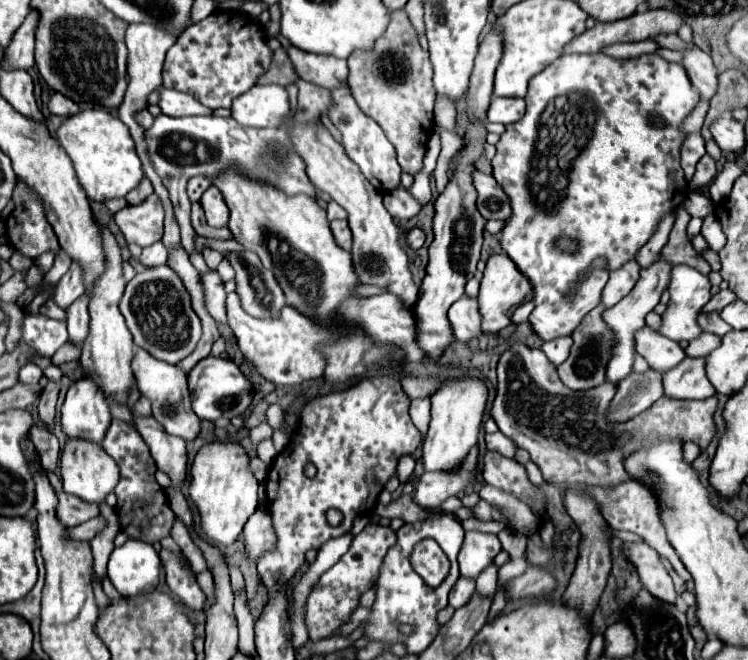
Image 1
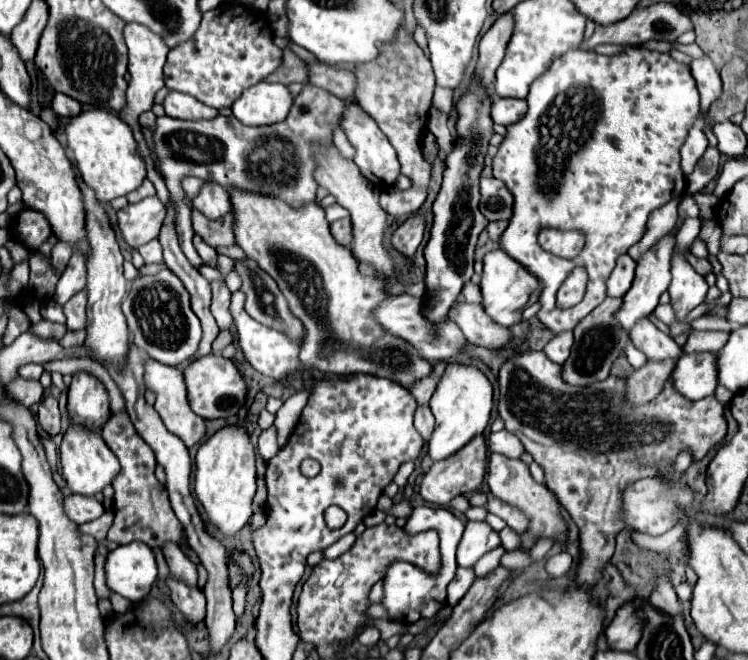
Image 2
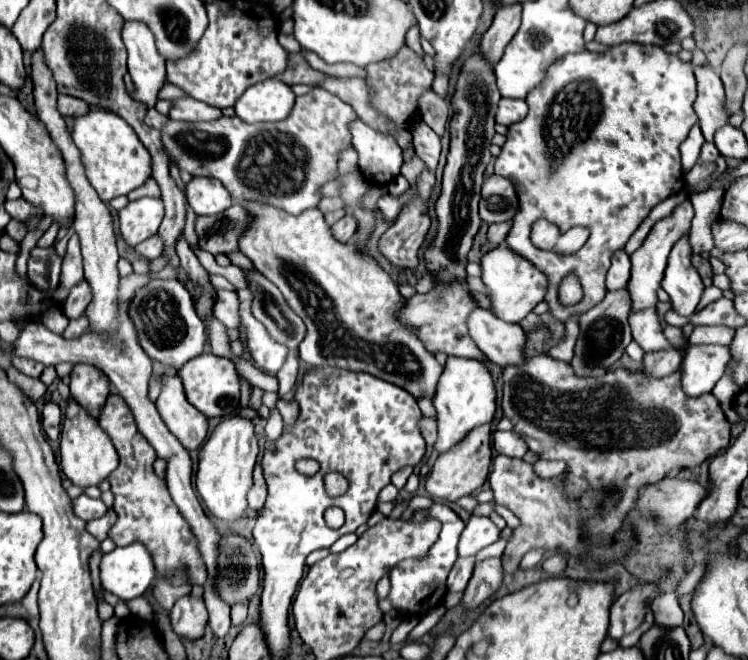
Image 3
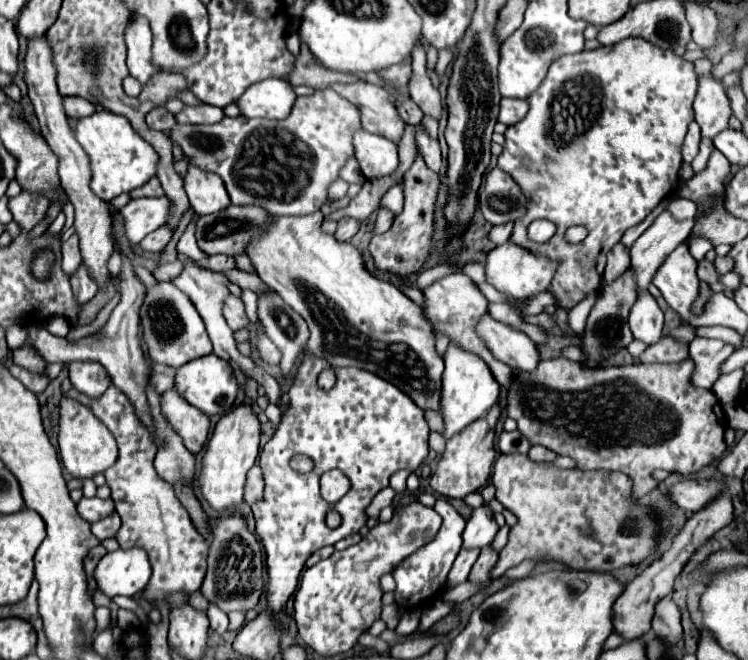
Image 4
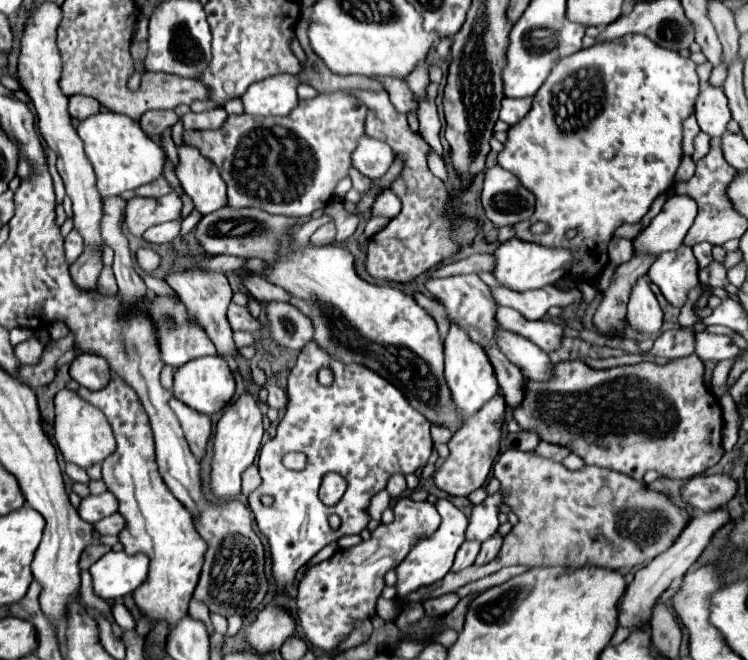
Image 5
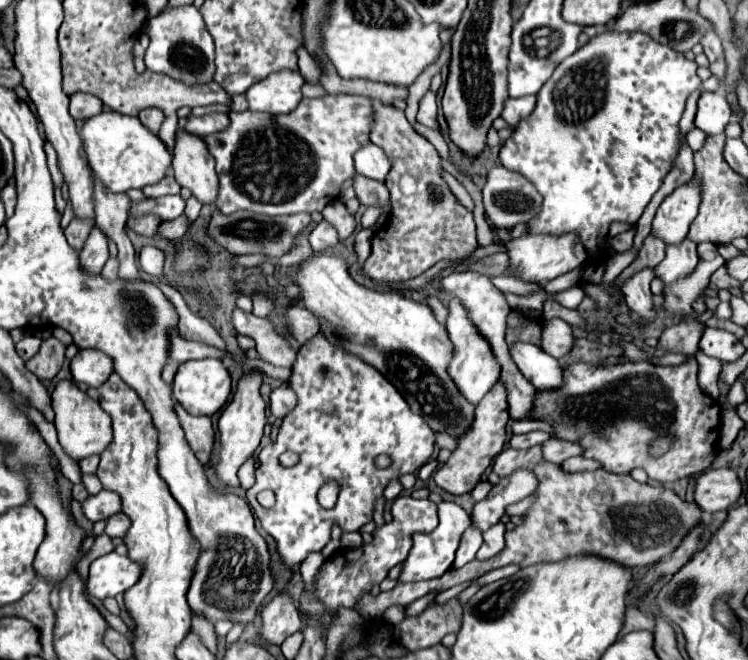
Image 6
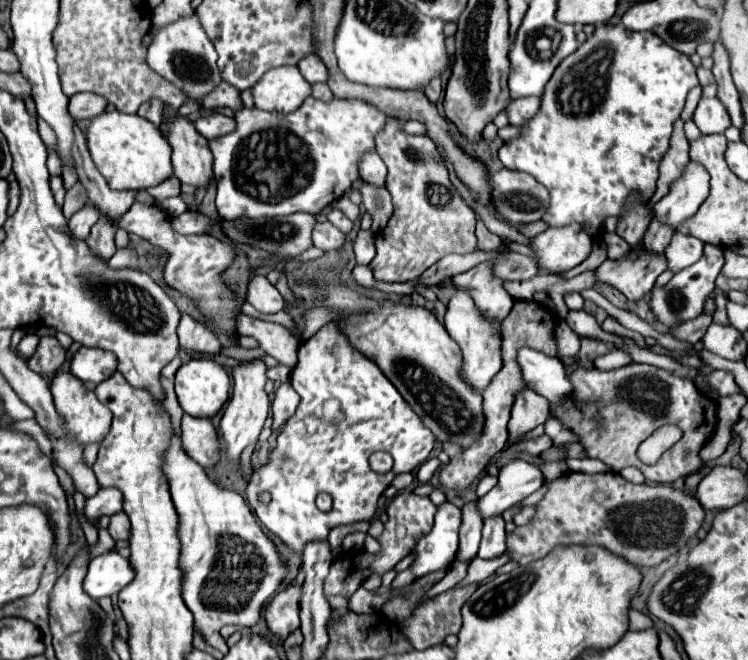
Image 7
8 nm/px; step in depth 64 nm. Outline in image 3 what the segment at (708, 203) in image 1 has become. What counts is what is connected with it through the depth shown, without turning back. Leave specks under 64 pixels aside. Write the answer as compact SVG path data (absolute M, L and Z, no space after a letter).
M684 200L680 206L676 206L676 210L672 212L670 218L658 222L658 224L652 228L650 236L646 238L646 242L630 256L630 258L632 258L632 276L630 276L630 282L628 282L628 292L630 292L630 300L632 300L630 316L658 304L656 292L662 288L664 268L666 268L666 264L668 264L668 254L670 254L672 246L676 244L676 240L678 240L680 236L684 236L684 232L688 232L692 218L694 218L692 202L690 202L690 200Z

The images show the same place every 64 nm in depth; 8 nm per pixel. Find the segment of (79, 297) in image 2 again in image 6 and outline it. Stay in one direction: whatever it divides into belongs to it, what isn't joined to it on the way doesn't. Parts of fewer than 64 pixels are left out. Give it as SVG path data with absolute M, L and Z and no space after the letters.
M94 228L80 252L80 268L90 274L96 276L102 272L102 266L108 260L108 240L104 240L104 234Z

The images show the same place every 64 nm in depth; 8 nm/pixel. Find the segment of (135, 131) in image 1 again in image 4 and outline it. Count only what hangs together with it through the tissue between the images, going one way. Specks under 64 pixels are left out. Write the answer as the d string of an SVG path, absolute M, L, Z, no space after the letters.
M142 16L130 18L124 32L127 46L127 66L130 76L134 76L142 86L146 86L160 68L152 62L152 32L148 20Z

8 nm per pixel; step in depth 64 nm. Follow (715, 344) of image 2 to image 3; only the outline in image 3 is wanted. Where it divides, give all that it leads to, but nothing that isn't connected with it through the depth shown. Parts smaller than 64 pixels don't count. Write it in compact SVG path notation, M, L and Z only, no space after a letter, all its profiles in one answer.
M696 326L688 338L688 346L698 344L720 344L728 346L732 342L732 328L728 326Z

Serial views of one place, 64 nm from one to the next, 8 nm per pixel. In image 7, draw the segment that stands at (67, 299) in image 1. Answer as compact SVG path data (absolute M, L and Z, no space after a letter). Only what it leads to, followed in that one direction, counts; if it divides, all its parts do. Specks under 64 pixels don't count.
M86 204L82 210L78 210L70 222L68 222L68 232L78 238L78 240L86 240L88 238L88 232L90 228L98 222L98 216L96 216L96 208L92 208L92 204Z

